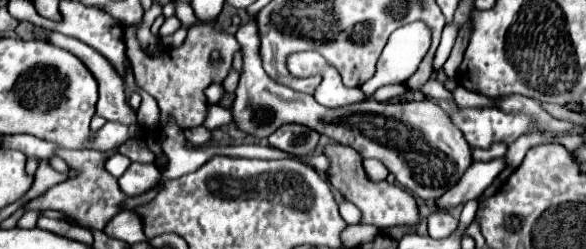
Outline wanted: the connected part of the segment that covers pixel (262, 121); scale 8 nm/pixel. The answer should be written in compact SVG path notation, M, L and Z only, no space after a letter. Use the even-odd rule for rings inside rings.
M255 19L247 25L241 25L235 37L243 53L243 71L239 77L239 85L235 91L237 97L231 111L233 123L241 131L257 139L265 139L285 123L299 123L311 127L341 145L353 147L357 153L361 153L361 157L379 159L395 175L401 187L421 199L439 199L461 179L465 169L471 165L471 149L463 139L463 133L431 101L377 103L375 99L367 99L349 107L327 109L319 105L311 95L293 91L269 79L261 65L259 29Z

